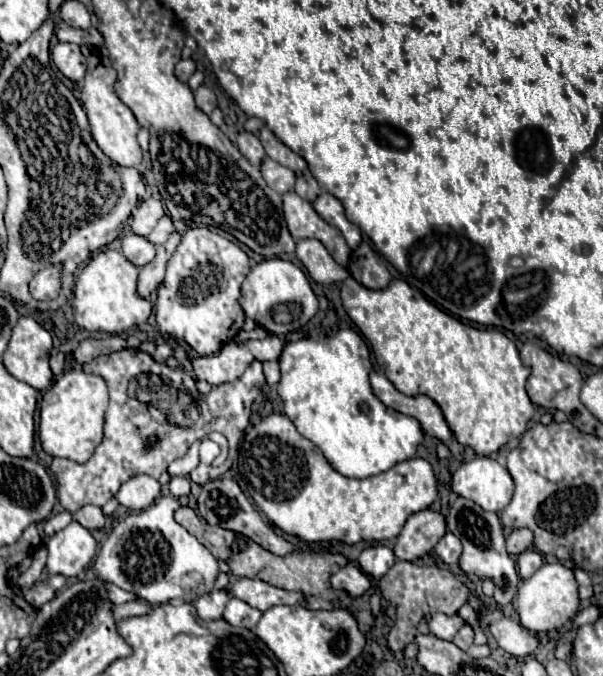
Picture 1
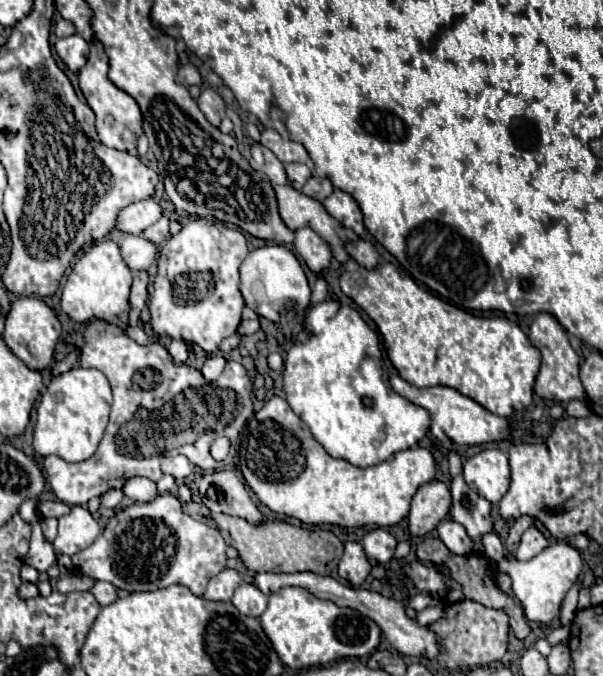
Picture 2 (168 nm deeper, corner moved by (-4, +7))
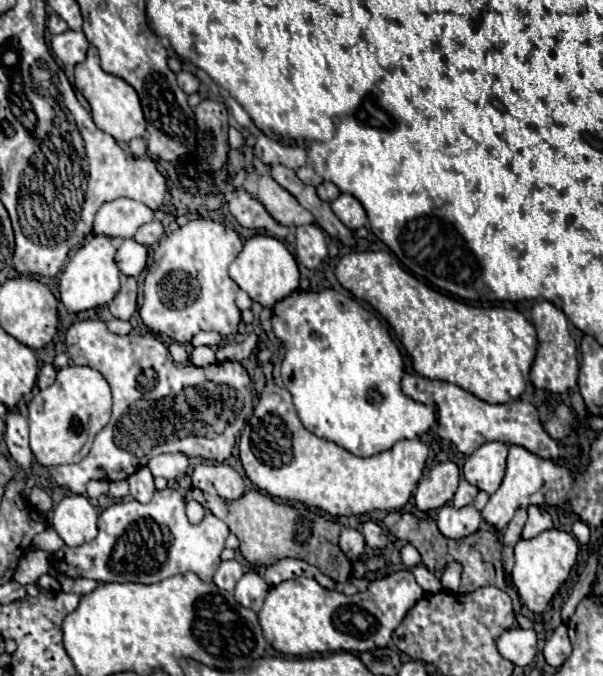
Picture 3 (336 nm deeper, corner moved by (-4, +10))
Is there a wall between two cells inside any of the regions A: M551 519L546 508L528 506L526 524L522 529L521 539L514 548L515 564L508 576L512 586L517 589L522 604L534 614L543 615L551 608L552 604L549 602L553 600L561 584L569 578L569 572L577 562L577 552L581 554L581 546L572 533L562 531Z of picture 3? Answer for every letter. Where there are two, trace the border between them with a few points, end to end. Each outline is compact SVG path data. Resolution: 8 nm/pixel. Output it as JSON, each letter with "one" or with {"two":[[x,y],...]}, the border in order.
{"A":{"two":[[555,527],[546,529],[529,539],[521,539]]}}

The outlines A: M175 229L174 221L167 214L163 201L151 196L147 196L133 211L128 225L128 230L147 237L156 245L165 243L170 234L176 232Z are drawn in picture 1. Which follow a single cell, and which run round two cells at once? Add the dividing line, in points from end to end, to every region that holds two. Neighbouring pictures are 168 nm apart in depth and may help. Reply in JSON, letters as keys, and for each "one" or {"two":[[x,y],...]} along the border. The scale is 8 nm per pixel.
{"A":{"two":[[167,214],[155,225],[145,236]]}}

